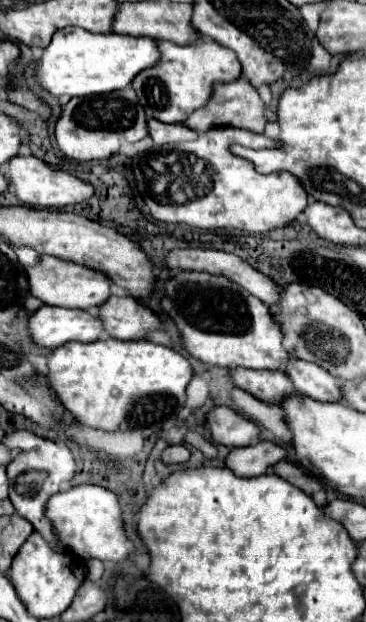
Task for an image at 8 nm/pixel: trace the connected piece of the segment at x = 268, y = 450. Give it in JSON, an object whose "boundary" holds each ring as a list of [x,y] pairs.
{"boundary":[[[258,441],[248,447],[234,447],[226,457],[226,467],[238,477],[258,477],[270,471],[270,465],[284,459],[284,449],[270,441]]]}

